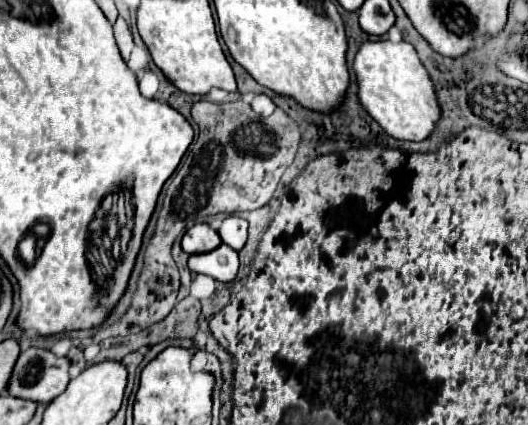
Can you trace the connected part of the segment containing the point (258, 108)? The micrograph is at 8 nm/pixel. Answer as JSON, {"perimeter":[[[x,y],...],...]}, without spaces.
{"perimeter":[[[256,95],[254,97],[254,101],[252,101],[252,107],[254,107],[254,111],[258,113],[258,115],[262,115],[262,117],[268,117],[268,115],[272,115],[274,113],[274,109],[276,109],[276,103],[268,97],[268,95]]]}

